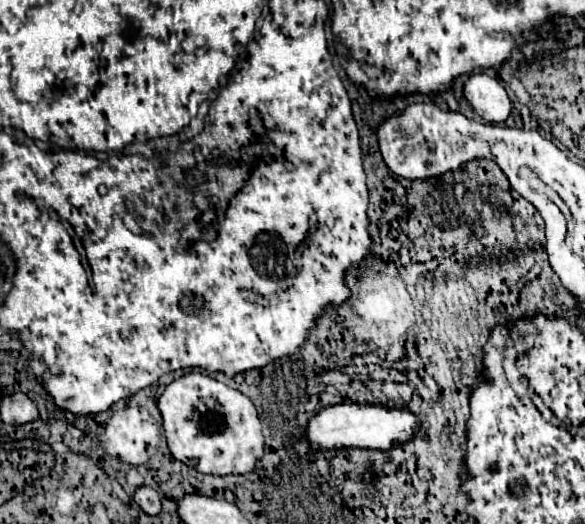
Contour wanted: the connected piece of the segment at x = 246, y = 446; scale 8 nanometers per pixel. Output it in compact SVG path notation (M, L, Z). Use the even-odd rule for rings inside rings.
M185 373L183 377L169 383L163 395L157 399L157 407L163 417L163 431L169 445L169 451L175 459L183 461L187 467L197 469L199 473L211 475L231 475L253 471L257 459L263 457L263 433L257 409L249 397L243 393L215 381L205 373Z

